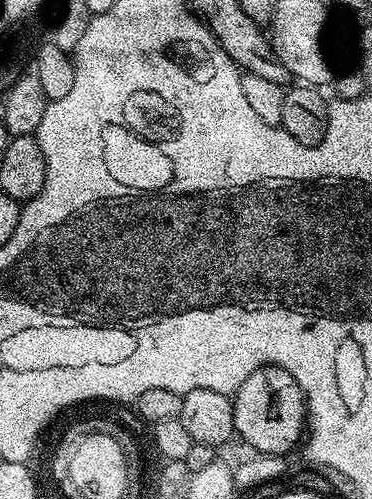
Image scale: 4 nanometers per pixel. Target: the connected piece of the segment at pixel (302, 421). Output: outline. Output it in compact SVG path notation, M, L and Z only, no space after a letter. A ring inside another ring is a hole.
M263 366L240 385L234 401L234 431L243 436L258 454L282 456L297 442L303 439L304 425L307 423L306 400L300 386L292 374L283 368Z

